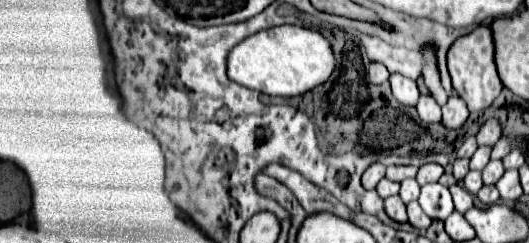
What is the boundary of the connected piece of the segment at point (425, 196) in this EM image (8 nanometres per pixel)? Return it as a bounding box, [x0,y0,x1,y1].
[419,184,453,220]

